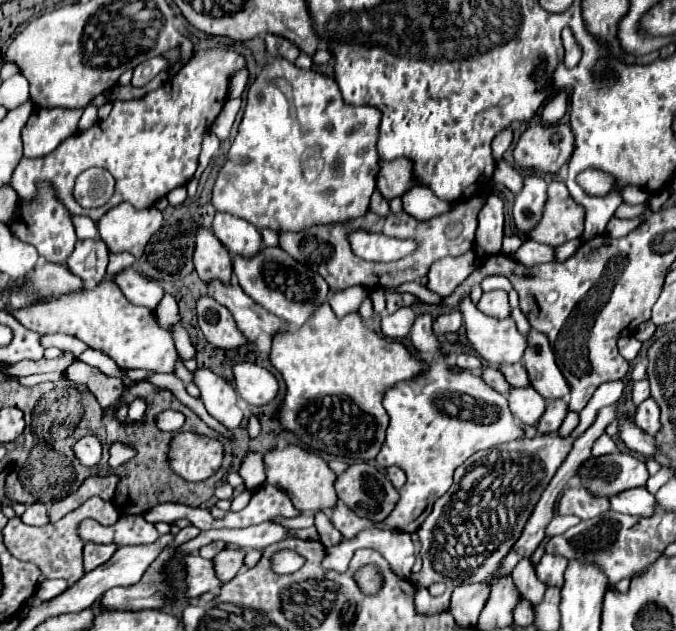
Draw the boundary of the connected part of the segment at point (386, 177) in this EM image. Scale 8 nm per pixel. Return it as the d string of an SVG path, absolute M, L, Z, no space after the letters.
M398 158L392 162L380 160L380 172L376 180L376 188L382 192L386 200L402 196L402 192L414 188L414 176L412 174L412 162L406 158Z

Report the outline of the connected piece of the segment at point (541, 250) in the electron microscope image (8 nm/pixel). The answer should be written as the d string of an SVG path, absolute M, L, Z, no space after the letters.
M528 240L516 252L506 254L506 256L508 258L516 258L516 260L520 260L526 266L532 266L532 264L538 264L538 262L550 262L550 260L554 260L554 248L548 246L548 244L546 246L538 244L536 240Z

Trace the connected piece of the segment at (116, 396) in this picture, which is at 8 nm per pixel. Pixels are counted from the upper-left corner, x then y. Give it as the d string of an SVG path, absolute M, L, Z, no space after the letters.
M72 362L70 368L66 370L66 376L72 378L74 382L84 382L88 386L88 390L96 396L102 410L108 410L108 408L116 406L118 420L126 422L128 406L122 402L124 382L120 378L104 376L98 368L92 368L92 366L84 364L84 362Z

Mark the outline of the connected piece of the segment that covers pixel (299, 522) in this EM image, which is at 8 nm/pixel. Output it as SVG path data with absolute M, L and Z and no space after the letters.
M300 514L298 518L290 518L290 520L272 520L276 524L282 524L284 528L308 528L314 524L314 516L312 514Z

